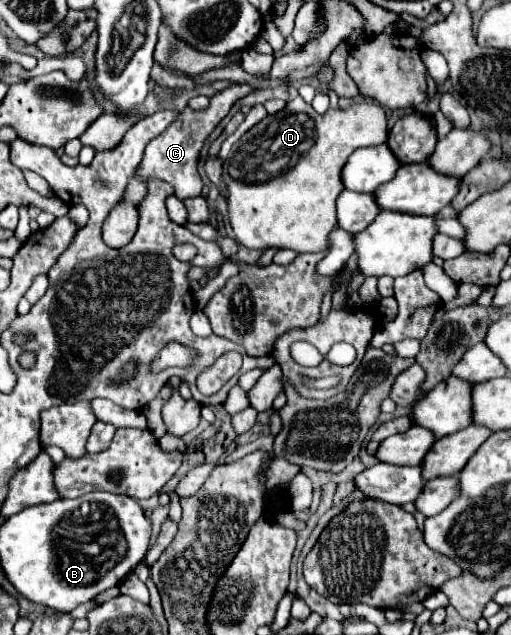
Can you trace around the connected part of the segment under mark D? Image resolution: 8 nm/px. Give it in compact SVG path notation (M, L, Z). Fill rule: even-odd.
M297 96L295 100L289 100L287 106L281 112L277 112L275 116L265 116L257 126L253 126L247 134L243 134L243 138L235 144L237 152L229 160L223 162L223 182L229 188L227 204L229 204L229 218L231 218L231 226L233 226L233 232L235 232L235 240L241 246L255 248L255 250L267 250L267 248L275 248L275 246L277 248L291 248L291 250L295 250L299 254L301 252L323 252L323 250L327 250L327 234L331 234L331 230L337 228L335 200L345 190L345 186L341 182L341 170L343 170L347 158L357 148L367 148L367 146L375 146L375 144L383 144L383 142L387 142L387 116L385 116L385 110L379 104L351 104L345 110L329 108L325 114L317 114L301 96ZM263 170L277 170L279 176L269 178L269 174L263 172Z

